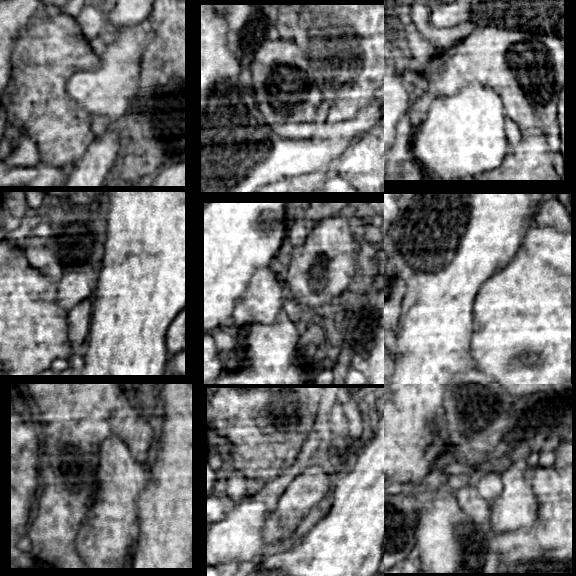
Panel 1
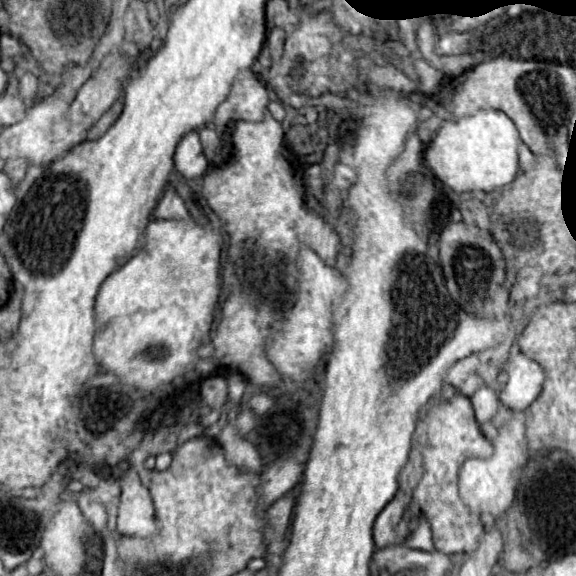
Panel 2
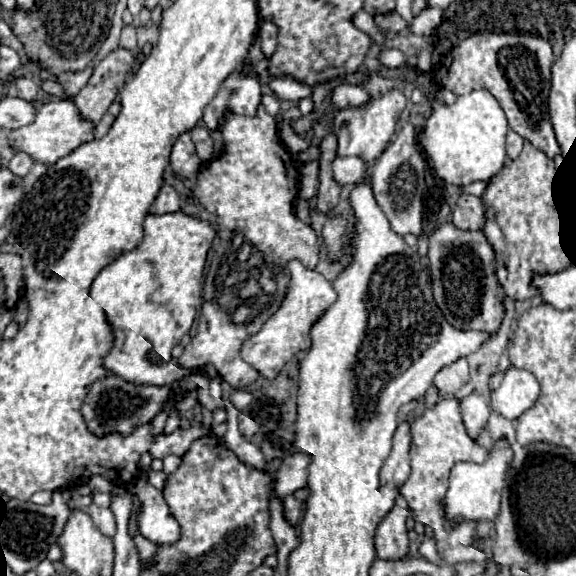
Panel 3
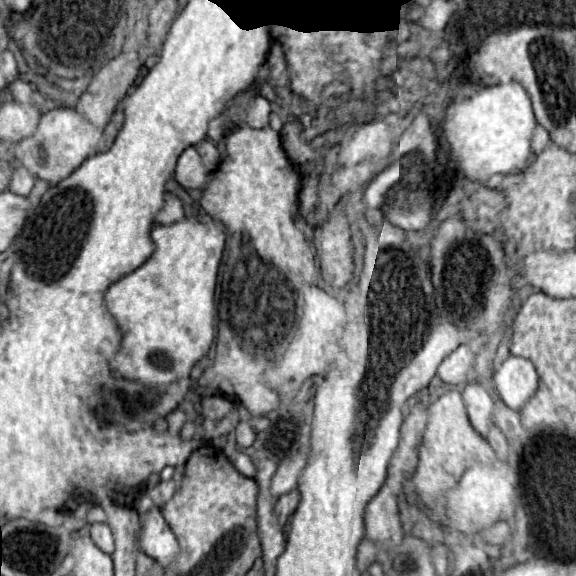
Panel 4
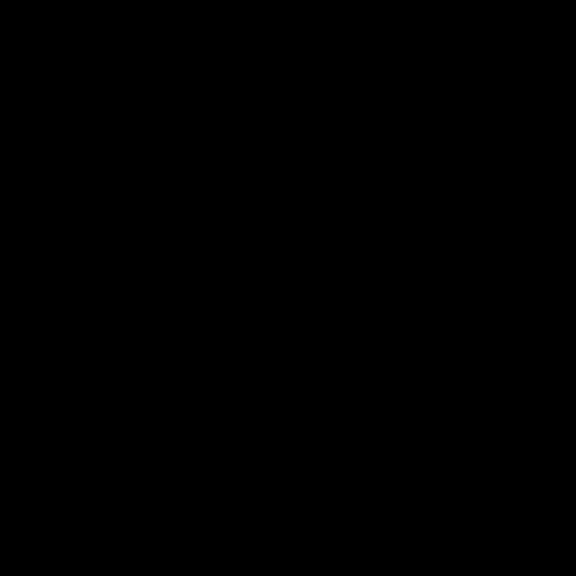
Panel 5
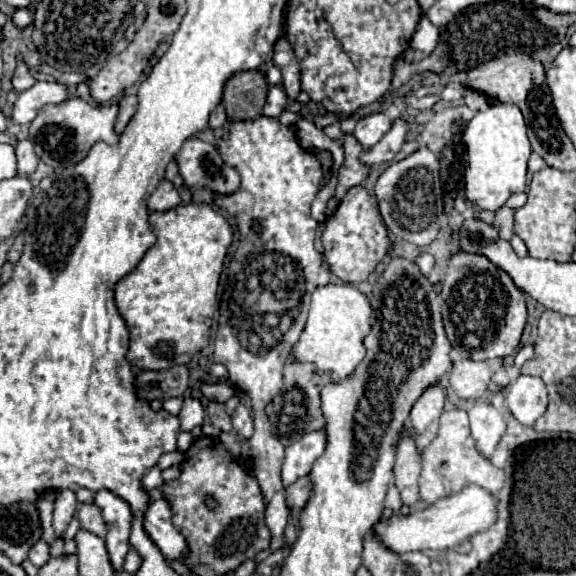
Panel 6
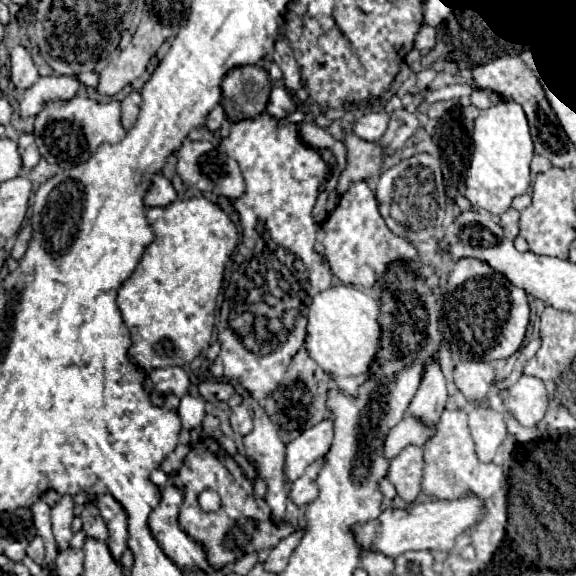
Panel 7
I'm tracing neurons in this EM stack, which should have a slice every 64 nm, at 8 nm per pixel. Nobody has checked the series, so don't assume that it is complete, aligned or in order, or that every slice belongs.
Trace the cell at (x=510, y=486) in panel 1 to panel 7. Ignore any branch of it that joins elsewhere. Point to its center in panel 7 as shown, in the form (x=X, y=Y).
(x=163, y=523)

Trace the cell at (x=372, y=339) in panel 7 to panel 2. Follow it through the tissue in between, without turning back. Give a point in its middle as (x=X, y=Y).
(x=294, y=349)

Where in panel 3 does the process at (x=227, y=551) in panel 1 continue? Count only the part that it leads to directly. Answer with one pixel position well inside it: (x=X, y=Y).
(x=58, y=130)

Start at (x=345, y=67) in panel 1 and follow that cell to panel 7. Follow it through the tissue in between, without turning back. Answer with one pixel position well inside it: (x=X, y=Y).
(x=550, y=225)

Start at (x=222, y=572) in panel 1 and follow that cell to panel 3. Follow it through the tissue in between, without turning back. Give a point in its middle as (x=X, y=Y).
(x=21, y=164)

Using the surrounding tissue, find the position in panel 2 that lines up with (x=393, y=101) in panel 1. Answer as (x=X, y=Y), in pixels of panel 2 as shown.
(x=400, y=119)

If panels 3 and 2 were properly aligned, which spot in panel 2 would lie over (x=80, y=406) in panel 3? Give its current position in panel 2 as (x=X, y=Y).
(x=78, y=403)

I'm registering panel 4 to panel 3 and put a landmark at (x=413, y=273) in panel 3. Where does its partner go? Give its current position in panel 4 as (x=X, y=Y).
(x=412, y=264)

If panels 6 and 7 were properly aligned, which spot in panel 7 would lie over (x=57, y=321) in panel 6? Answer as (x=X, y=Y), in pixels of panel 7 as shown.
(x=57, y=321)

